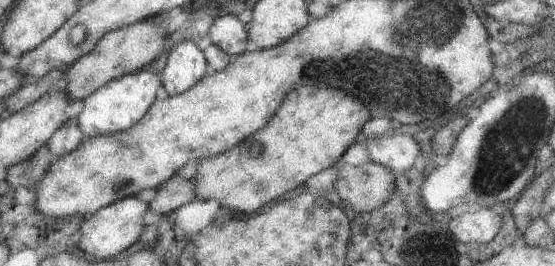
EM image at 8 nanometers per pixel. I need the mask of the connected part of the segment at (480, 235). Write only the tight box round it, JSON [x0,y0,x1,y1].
[449,207,501,243]

